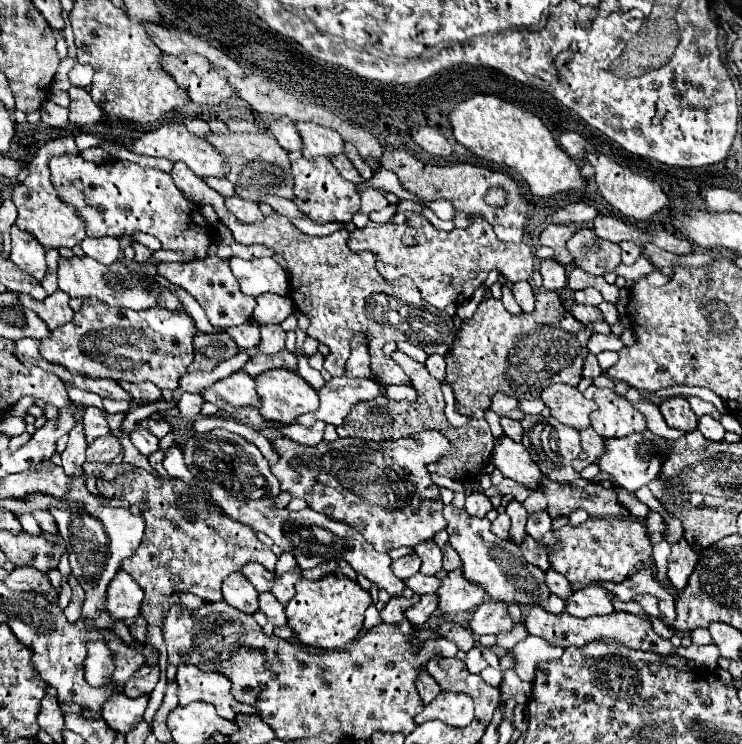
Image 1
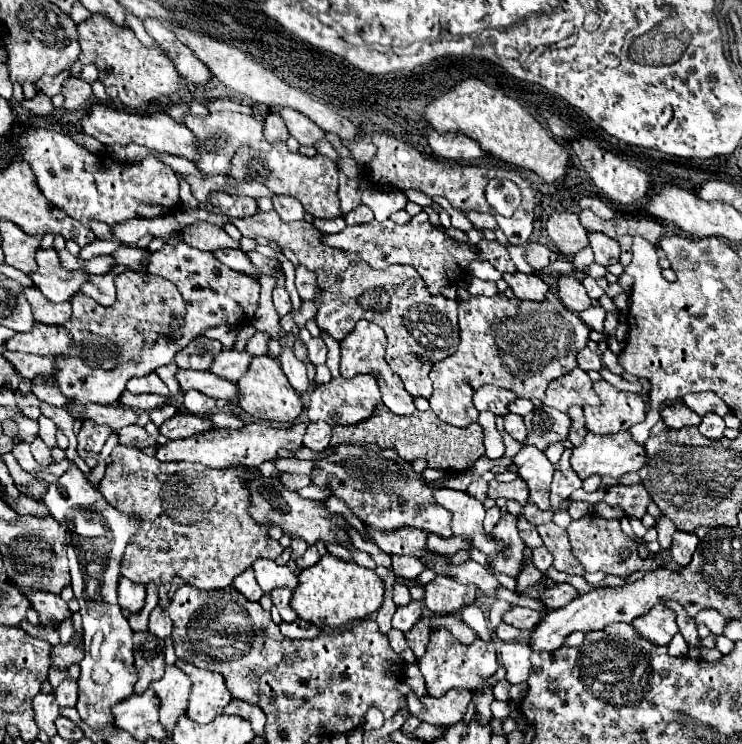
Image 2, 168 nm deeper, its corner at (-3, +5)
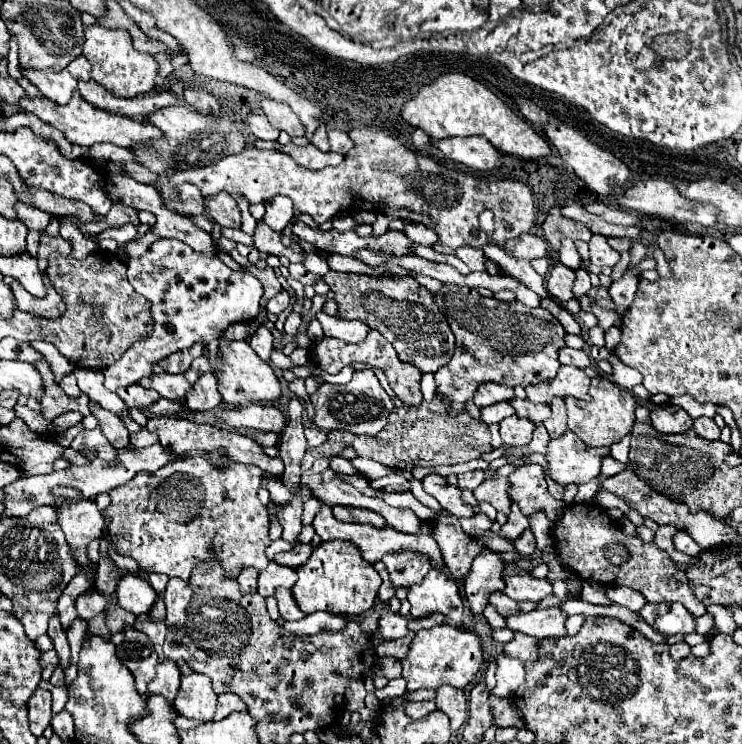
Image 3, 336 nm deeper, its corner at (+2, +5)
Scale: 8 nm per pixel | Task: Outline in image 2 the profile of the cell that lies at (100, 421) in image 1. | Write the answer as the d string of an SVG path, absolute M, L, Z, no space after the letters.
M84 421L80 433L78 433L78 455L82 459L88 459L88 457L94 457L102 451L108 435L110 435L110 427L108 425L98 425L98 423L88 423Z

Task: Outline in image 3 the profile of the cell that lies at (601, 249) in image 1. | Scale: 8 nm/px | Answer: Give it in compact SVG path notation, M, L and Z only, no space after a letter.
M593 235L591 237L589 251L591 251L591 259L589 261L593 265L599 265L599 267L609 265L609 267L613 267L619 261L619 253L615 249L611 249L609 243L605 241L605 237L601 237L601 235Z

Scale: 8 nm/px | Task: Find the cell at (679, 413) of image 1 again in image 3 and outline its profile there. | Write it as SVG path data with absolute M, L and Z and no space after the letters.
M661 405L651 411L651 423L659 433L685 433L693 427L689 413L677 405Z

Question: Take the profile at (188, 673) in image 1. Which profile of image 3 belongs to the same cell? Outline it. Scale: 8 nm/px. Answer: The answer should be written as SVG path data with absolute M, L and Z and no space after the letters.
M179 663L179 669L181 687L175 699L177 713L197 721L211 721L217 709L217 695L211 689L209 677L189 669L185 663Z

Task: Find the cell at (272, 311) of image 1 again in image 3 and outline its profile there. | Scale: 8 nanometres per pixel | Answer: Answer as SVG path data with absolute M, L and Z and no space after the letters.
M283 289L279 295L275 295L273 299L267 301L267 311L273 313L273 315L279 315L279 313L283 313L283 311L289 307L289 303L291 303L291 297L289 297L289 293Z

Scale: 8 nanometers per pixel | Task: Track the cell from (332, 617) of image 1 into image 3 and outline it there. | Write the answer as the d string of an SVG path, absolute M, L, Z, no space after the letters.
M325 541L313 549L309 561L297 569L297 583L291 593L303 613L333 613L333 615L363 615L373 609L377 589L381 585L379 573L365 563L357 547L347 541Z

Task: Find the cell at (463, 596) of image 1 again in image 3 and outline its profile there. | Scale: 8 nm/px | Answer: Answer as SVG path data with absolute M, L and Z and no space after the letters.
M431 569L429 575L423 579L423 583L409 587L407 601L411 603L413 617L443 613L455 625L463 623L465 605L459 591L459 583L443 571Z

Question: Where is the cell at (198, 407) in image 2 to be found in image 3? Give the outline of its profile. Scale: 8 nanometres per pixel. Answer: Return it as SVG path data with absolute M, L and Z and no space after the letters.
M205 373L199 377L199 381L193 385L193 389L185 395L185 405L191 411L209 411L219 407L221 395L217 391L217 377L215 373Z

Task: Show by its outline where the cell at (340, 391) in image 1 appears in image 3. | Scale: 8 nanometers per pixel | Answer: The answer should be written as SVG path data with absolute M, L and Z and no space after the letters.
M371 369L355 371L353 379L347 385L319 385L317 391L311 395L311 403L315 407L315 425L321 431L343 429L355 435L377 435L377 431L385 427L387 415L393 409L391 397L385 393Z

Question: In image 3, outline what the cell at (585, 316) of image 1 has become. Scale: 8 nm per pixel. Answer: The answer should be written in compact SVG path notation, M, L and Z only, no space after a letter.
M557 263L551 271L549 271L549 287L547 291L551 293L551 297L559 303L565 305L567 301L573 299L573 283L575 283L575 271Z

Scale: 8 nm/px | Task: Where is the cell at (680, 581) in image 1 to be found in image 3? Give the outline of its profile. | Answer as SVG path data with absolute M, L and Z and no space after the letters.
M677 531L675 537L673 537L673 541L675 541L675 549L687 553L689 557L697 557L699 551L701 551L701 547L693 541L693 537L687 531Z

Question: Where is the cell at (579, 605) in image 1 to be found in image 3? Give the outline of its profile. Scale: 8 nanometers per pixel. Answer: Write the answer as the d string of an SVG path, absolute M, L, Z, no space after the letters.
M509 575L505 577L505 595L515 601L533 601L539 603L541 599L553 595L553 587L547 579L535 579L531 575Z

